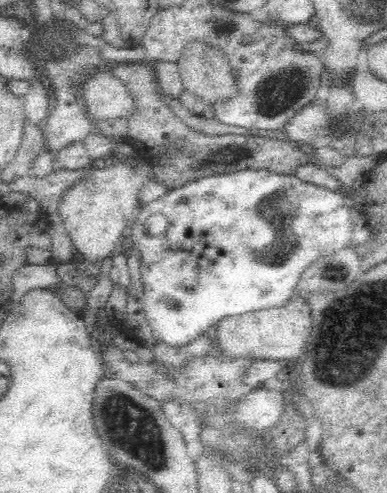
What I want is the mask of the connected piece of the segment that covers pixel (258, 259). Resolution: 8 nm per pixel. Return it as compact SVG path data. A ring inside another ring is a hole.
M239 171L239 173L225 173L225 175L215 175L204 177L197 181L186 183L179 189L166 192L158 200L149 203L148 206L139 207L137 213L130 225L130 232L134 240L134 247L141 252L141 275L144 285L144 310L151 331L163 343L171 347L182 348L188 346L195 341L201 334L207 331L211 325L218 324L221 320L231 317L231 315L241 315L241 313L249 313L249 311L259 311L259 309L269 309L283 305L291 293L293 287L301 275L301 271L313 263L317 257L321 255L329 255L333 251L347 247L349 237L351 237L351 229L354 228L357 218L354 210L345 203L345 193L343 191L329 191L329 189L319 188L311 184L305 183L300 179L291 177L291 175L274 175L265 171ZM151 215L165 215L168 219L168 228L158 236L150 236L145 232L147 229L147 219ZM305 223L305 239L295 237L295 231L291 229L299 229Z

